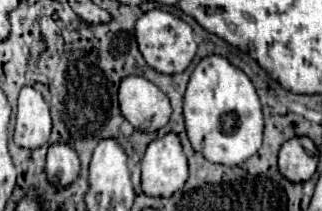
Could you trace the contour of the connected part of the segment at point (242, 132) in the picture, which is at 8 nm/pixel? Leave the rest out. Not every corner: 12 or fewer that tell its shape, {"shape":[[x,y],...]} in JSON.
{"shape":[[221,55],[191,73],[193,149],[233,167],[261,147],[251,79]]}

